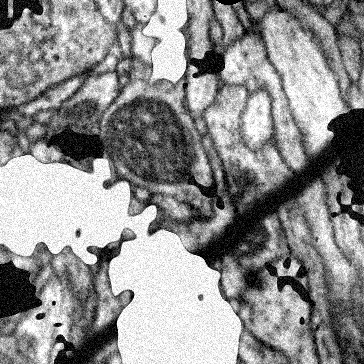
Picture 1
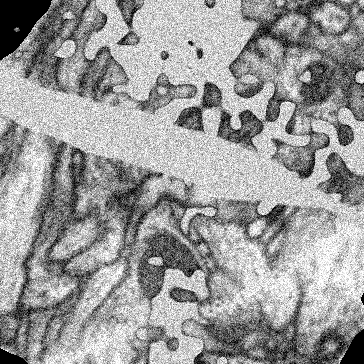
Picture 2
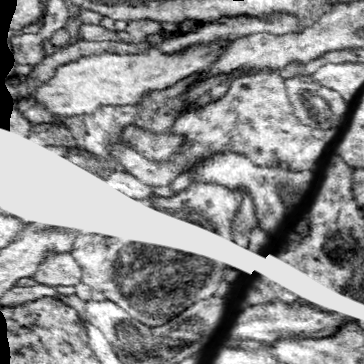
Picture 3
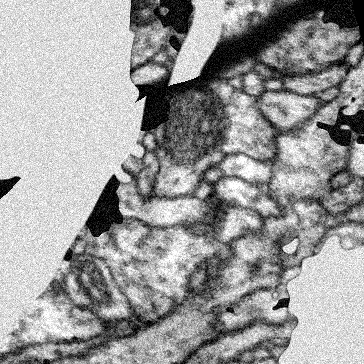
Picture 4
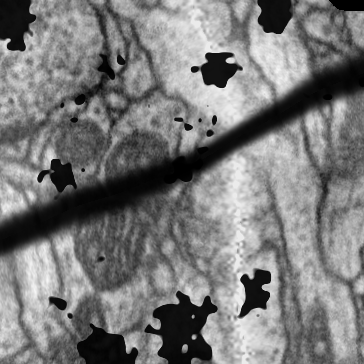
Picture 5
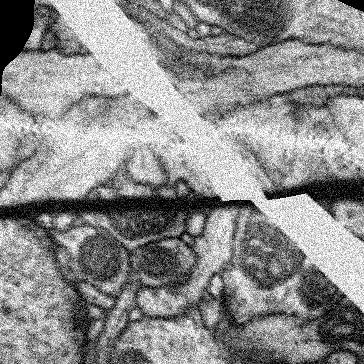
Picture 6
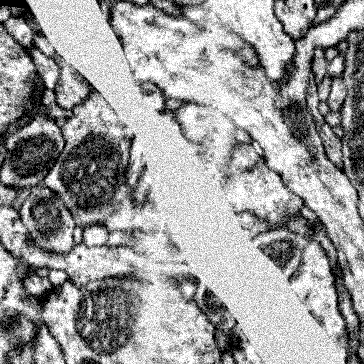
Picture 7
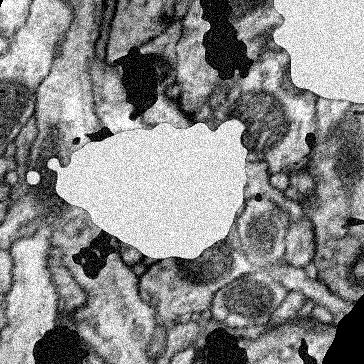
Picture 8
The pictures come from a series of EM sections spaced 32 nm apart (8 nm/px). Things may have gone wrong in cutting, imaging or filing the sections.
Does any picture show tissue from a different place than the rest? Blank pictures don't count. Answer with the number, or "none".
none

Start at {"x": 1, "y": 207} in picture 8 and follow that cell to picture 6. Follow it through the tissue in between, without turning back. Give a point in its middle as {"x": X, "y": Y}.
{"x": 148, "y": 2}

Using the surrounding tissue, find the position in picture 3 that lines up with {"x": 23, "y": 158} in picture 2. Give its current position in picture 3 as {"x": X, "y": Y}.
{"x": 188, "y": 49}

